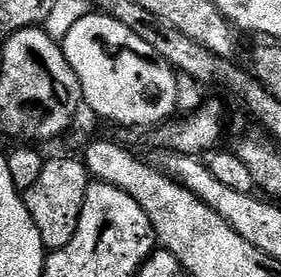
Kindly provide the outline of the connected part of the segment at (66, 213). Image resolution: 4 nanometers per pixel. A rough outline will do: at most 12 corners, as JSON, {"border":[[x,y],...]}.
{"border":[[48,158],[26,191],[48,252],[73,241],[85,205],[82,158]]}

